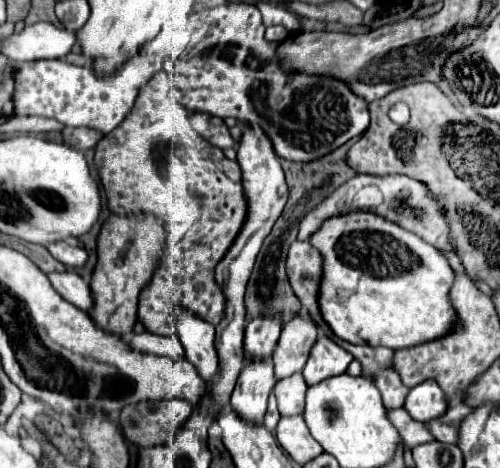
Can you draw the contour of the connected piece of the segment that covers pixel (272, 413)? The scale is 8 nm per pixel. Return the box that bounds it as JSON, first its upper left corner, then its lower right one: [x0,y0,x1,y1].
[264,394,280,432]

